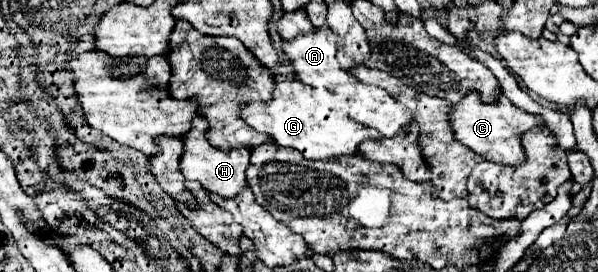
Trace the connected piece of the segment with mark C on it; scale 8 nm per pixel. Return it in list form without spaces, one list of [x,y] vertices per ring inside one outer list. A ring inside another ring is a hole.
[[[467,93],[463,97],[463,101],[453,103],[449,121],[451,121],[451,129],[455,133],[455,139],[461,141],[465,147],[469,147],[471,151],[475,151],[477,155],[481,155],[487,161],[513,165],[513,167],[517,167],[519,163],[525,161],[525,151],[521,147],[519,135],[523,131],[543,123],[541,117],[525,113],[523,109],[515,107],[507,97],[497,99],[493,103],[483,103],[483,101],[479,101],[477,93]]]

